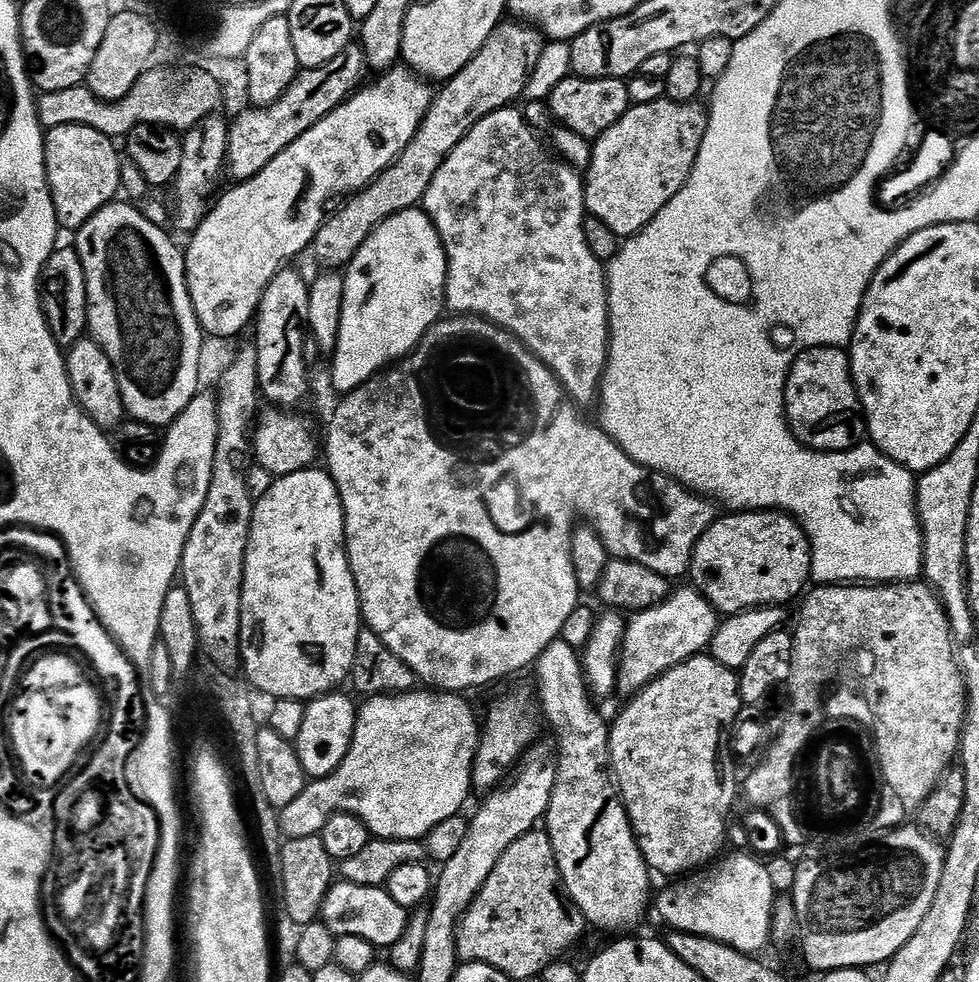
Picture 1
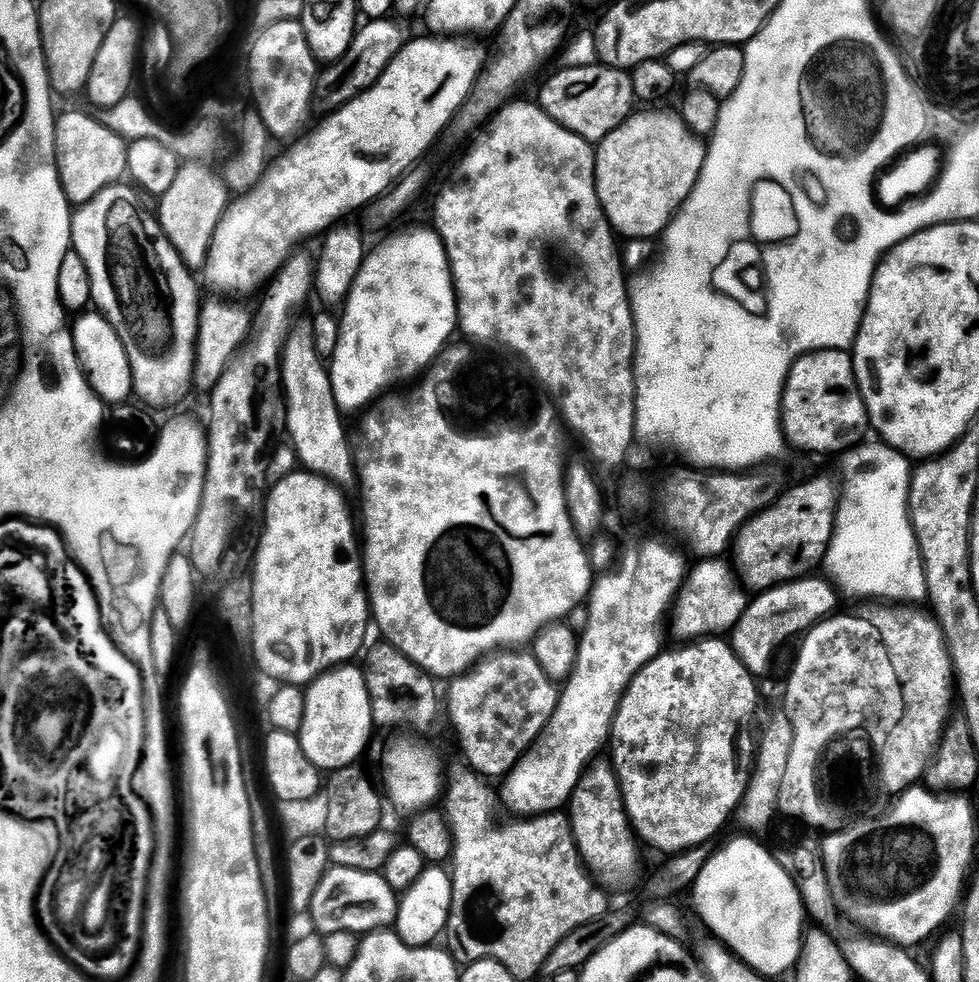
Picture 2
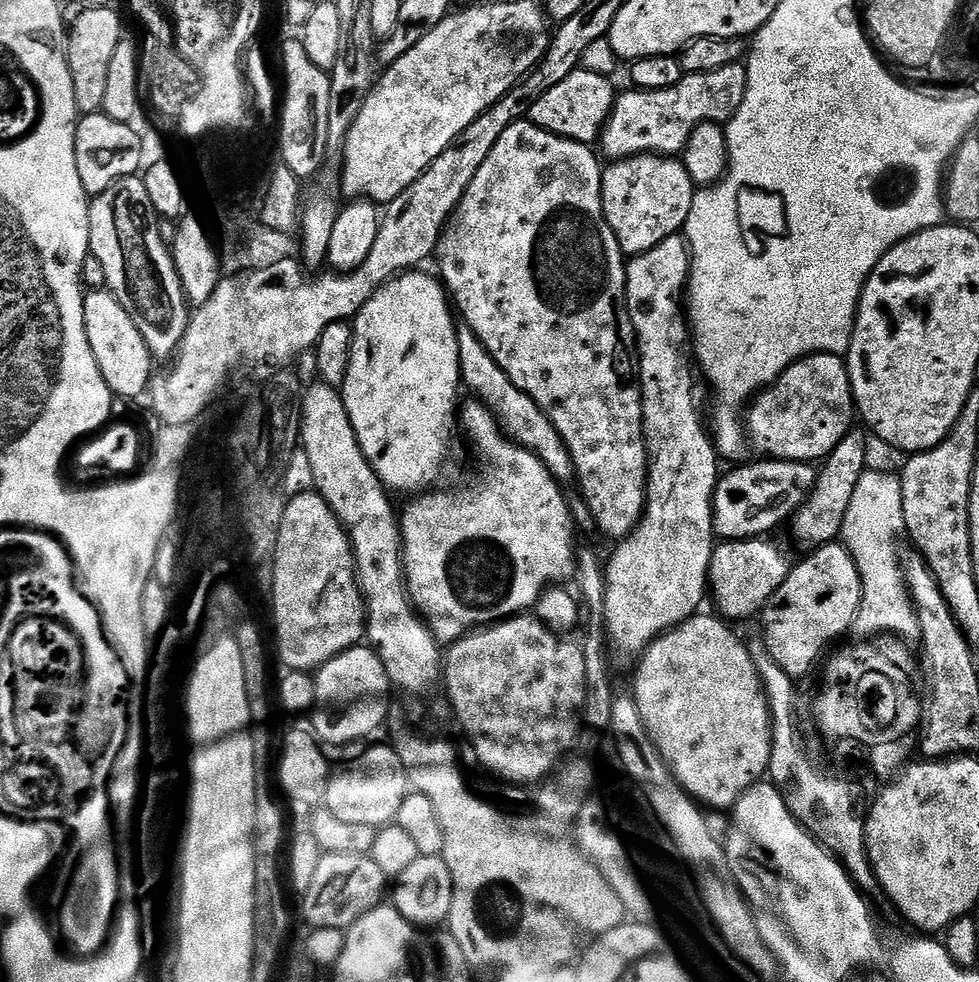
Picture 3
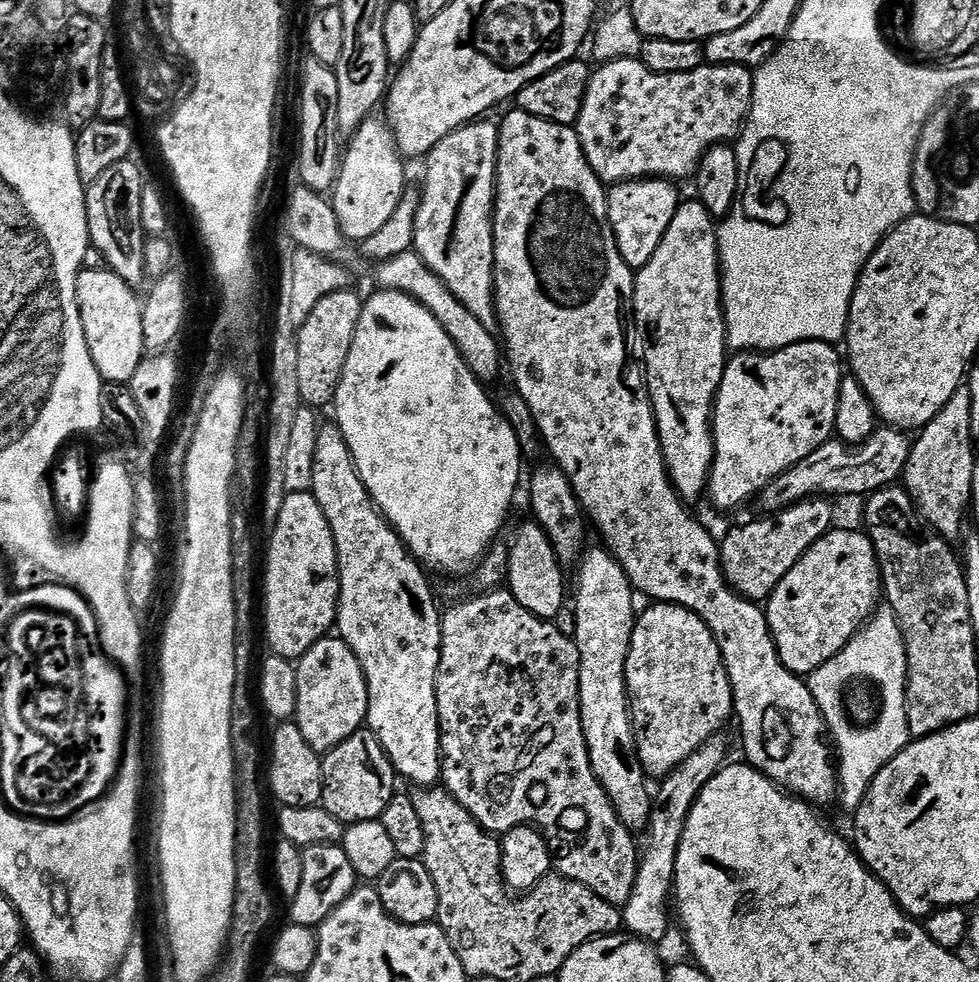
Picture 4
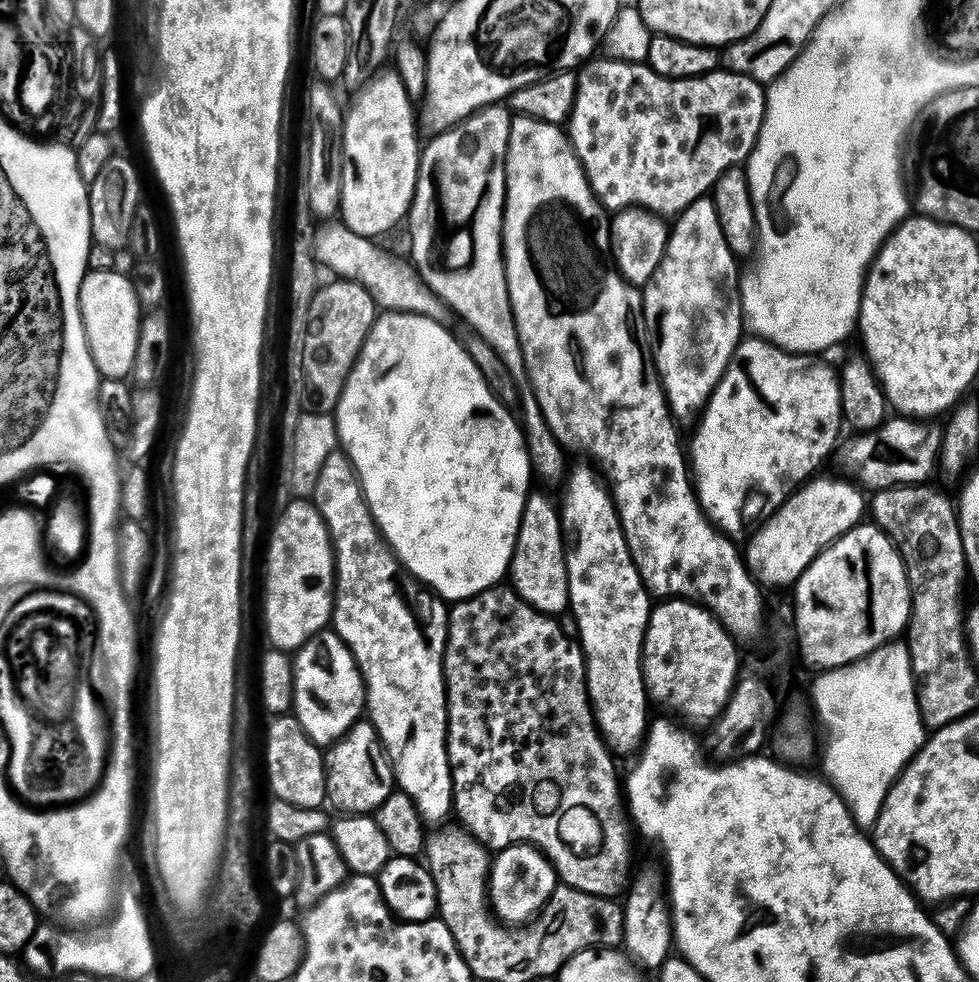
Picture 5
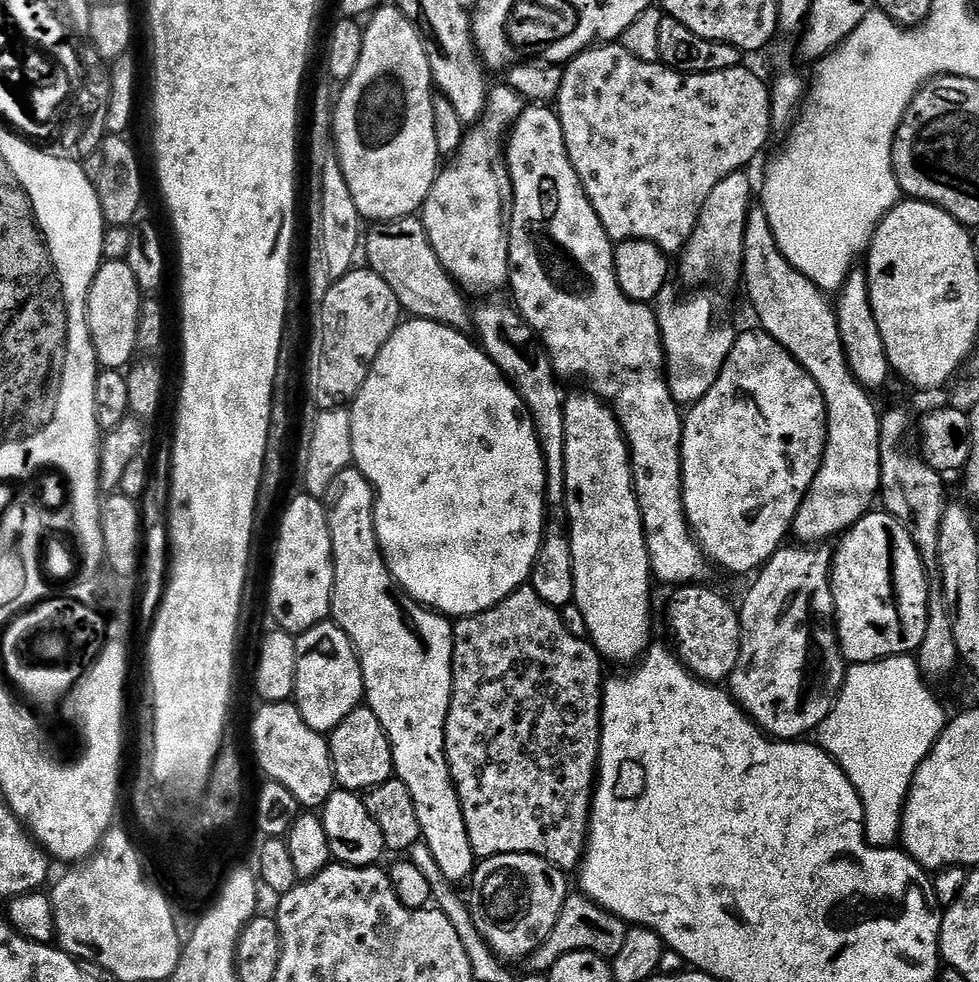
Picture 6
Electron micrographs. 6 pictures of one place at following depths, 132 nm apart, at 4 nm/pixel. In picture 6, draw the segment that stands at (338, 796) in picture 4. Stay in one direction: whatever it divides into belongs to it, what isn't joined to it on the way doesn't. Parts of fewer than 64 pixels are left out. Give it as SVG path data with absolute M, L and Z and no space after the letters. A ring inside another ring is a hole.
M367 706L354 709L330 734L332 775L343 791L367 794L371 788L393 779L392 747L378 714Z

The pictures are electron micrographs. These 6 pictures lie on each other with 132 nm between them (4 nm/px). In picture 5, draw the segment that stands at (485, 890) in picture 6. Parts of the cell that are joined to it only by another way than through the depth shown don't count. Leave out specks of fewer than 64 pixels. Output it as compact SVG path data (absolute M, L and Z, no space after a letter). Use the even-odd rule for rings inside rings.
M531 846L507 848L495 857L488 877L488 899L497 921L505 926L524 926L536 920L551 902L558 887L555 868L543 852Z

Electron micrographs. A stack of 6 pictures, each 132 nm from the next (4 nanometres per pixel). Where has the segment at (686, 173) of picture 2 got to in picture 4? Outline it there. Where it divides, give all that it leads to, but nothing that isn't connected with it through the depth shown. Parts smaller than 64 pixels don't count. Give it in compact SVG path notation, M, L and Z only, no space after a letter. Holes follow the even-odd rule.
M667 178L626 180L608 192L610 226L614 230L618 250L633 270L647 266L662 242L674 214L680 209L682 196L676 193L677 185Z

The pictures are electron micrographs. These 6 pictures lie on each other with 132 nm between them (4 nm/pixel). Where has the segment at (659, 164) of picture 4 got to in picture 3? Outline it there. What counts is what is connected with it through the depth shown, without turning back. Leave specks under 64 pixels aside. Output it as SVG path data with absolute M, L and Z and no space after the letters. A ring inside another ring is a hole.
M743 63L726 64L713 72L692 72L685 75L683 80L674 86L662 90L650 90L637 86L629 87L629 92L621 91L616 98L616 105L604 123L602 141L604 140L603 155L608 158L623 158L635 154L658 153L680 154L688 147L688 139L692 137L693 130L706 120L724 122L732 113L742 106L742 98L746 94L748 70Z

